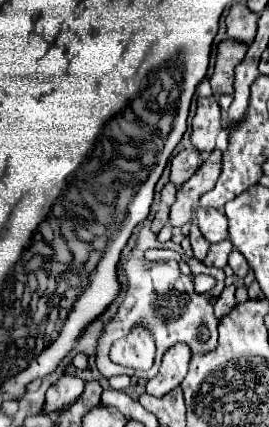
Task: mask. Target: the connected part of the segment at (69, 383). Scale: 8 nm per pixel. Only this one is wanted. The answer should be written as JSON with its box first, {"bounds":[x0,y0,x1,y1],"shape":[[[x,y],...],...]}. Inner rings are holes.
{"bounds":[45,373,85,411],"shape":[[[63,373],[47,391],[47,401],[45,401],[45,411],[55,411],[63,409],[63,405],[71,405],[79,393],[83,393],[85,381],[77,375]]]}

